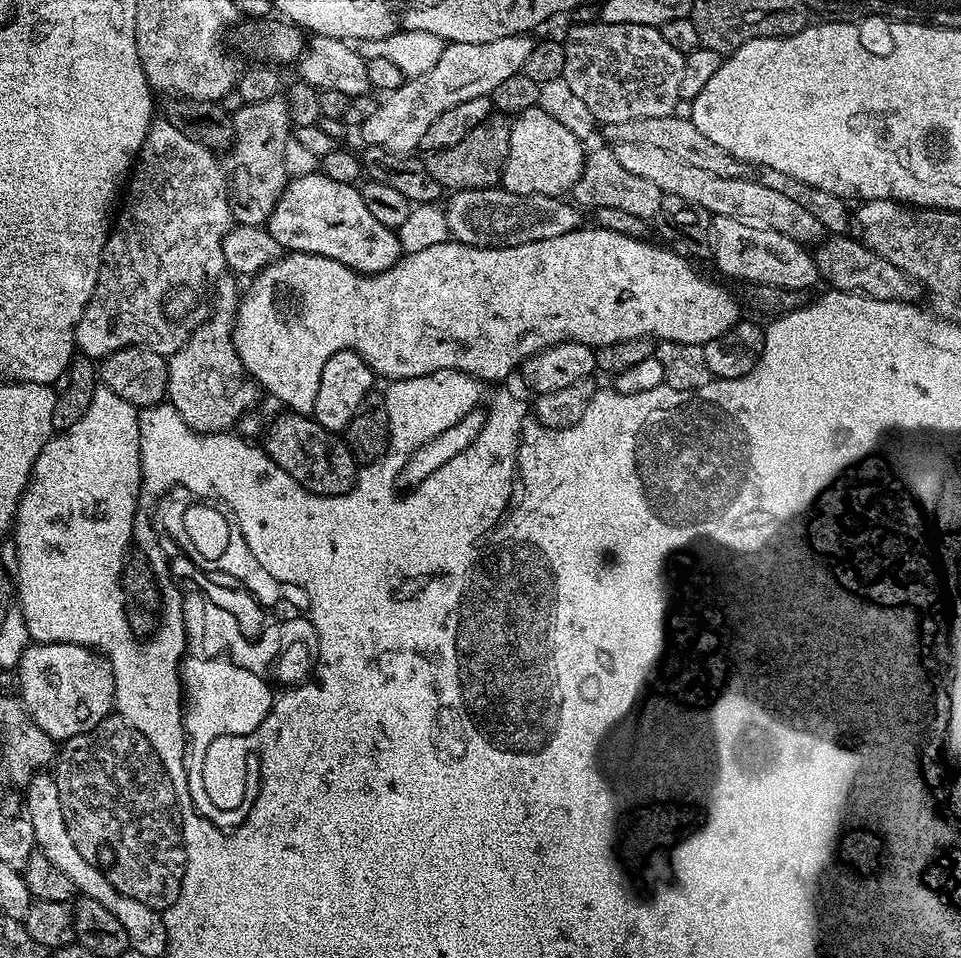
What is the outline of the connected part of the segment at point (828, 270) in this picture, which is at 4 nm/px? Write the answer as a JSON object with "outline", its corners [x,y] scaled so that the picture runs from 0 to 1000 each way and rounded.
{"outline":[[[882,244],[863,245],[847,263],[849,281],[858,293],[862,291],[866,295],[863,297],[869,304],[898,307],[911,313],[956,314],[956,309],[959,309],[958,297],[942,286],[938,280],[930,278],[930,273],[918,269],[894,249],[886,251],[884,247]]]}

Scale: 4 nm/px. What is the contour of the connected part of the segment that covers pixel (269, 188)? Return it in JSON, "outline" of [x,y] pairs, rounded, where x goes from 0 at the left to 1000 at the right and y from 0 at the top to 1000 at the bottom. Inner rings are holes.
{"outline":[[[288,98],[277,105],[251,108],[249,112],[247,117],[240,118],[246,143],[236,160],[237,171],[235,167],[241,228],[246,234],[275,236],[302,187],[294,169],[302,145],[300,105],[294,99]]]}

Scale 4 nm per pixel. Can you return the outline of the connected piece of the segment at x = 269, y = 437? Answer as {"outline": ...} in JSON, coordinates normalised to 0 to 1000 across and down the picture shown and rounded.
{"outline":[[[303,428],[292,431],[284,436],[273,458],[279,477],[328,518],[355,518],[363,514],[370,503],[373,481],[361,462],[353,454],[340,451],[325,434],[314,434]]]}

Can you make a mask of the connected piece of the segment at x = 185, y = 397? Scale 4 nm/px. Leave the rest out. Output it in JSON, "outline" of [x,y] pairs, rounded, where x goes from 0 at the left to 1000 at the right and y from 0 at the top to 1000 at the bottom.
{"outline":[[[240,325],[229,326],[212,335],[212,339],[202,344],[200,352],[189,360],[175,377],[175,412],[174,416],[189,432],[189,436],[204,451],[236,451],[245,448],[245,443],[253,436],[266,422],[268,402],[252,382],[252,374],[248,374],[248,365],[241,356],[241,339],[243,330]]]}

